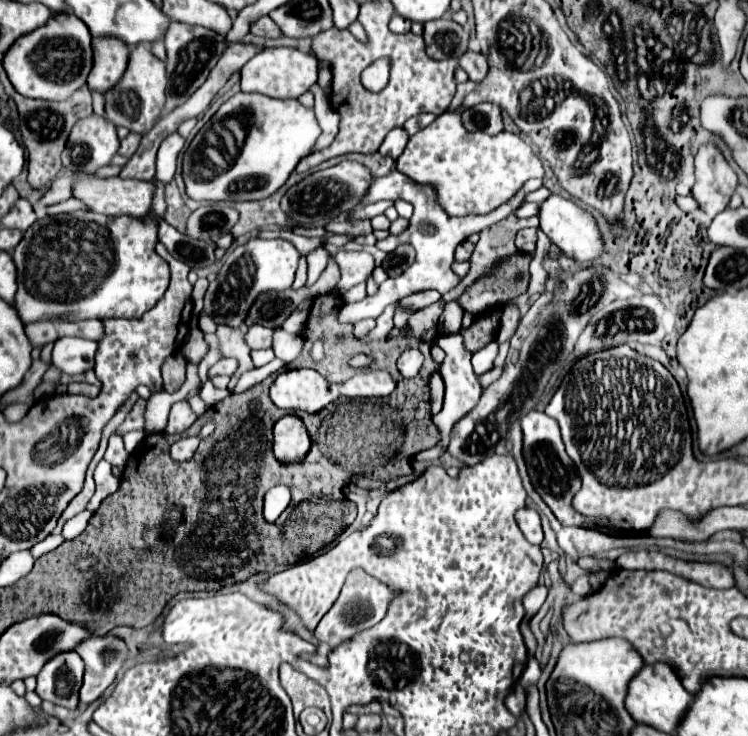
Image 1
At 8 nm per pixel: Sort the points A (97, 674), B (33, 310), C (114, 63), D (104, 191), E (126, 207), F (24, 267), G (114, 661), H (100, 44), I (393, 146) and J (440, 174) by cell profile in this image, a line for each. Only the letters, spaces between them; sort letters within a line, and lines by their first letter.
A G
B F
C H
D E
I
J

